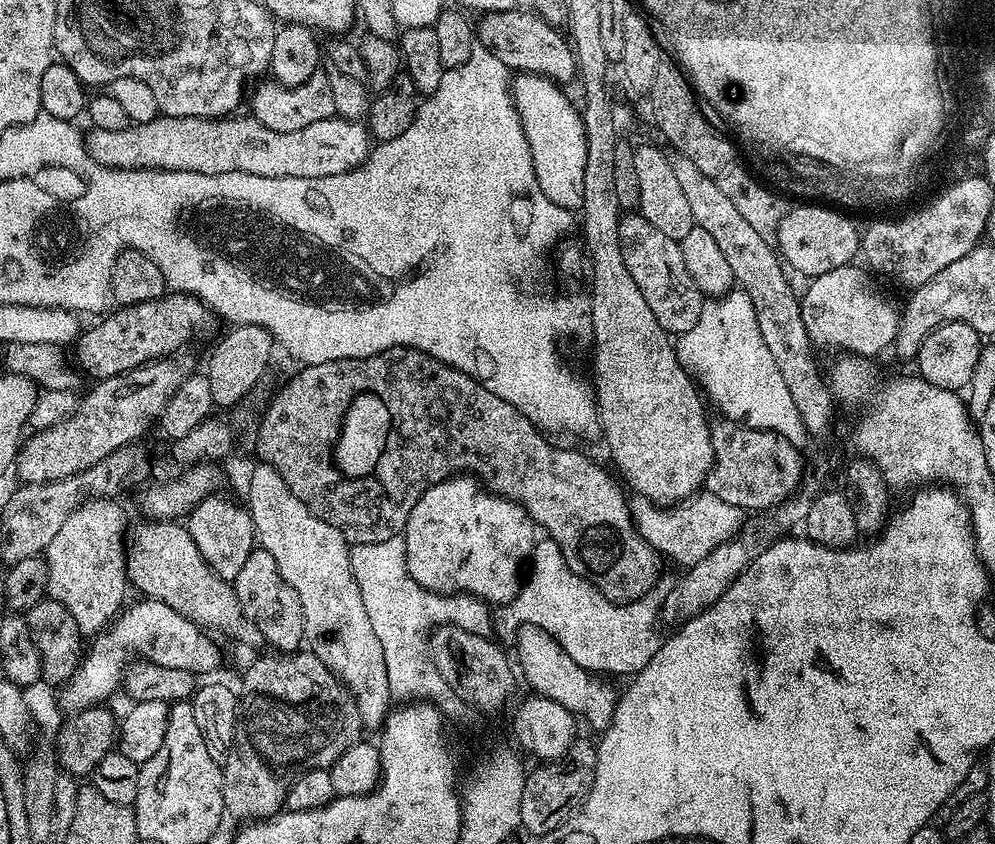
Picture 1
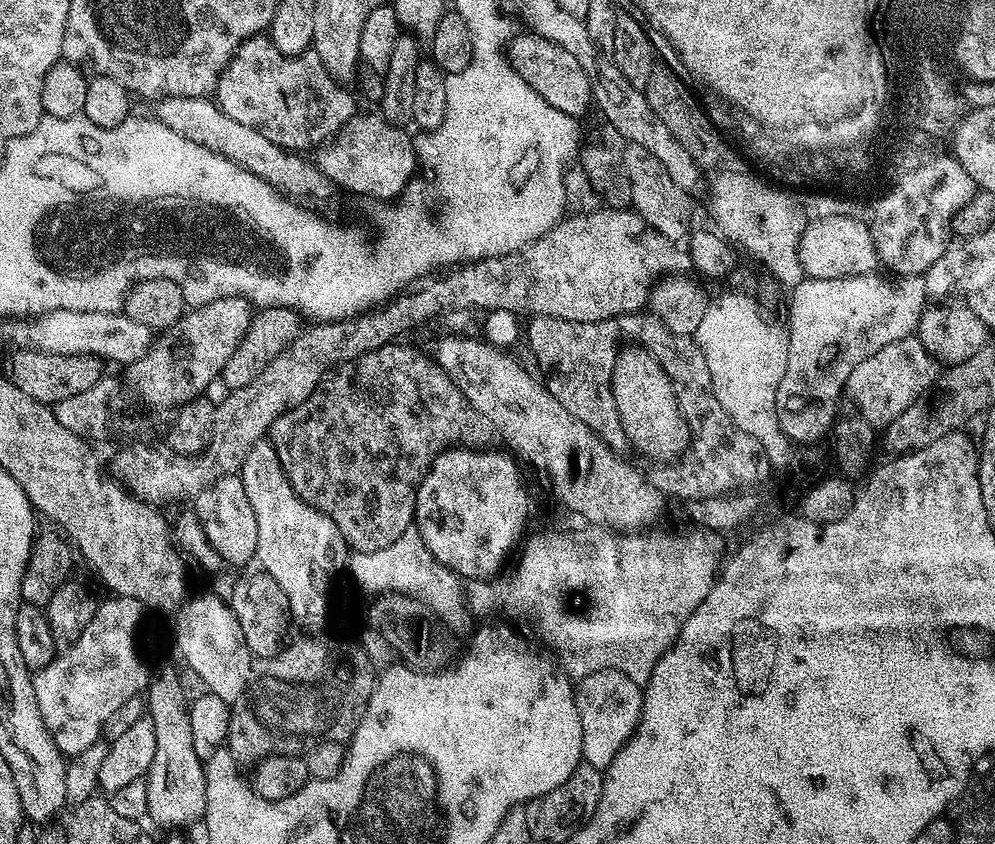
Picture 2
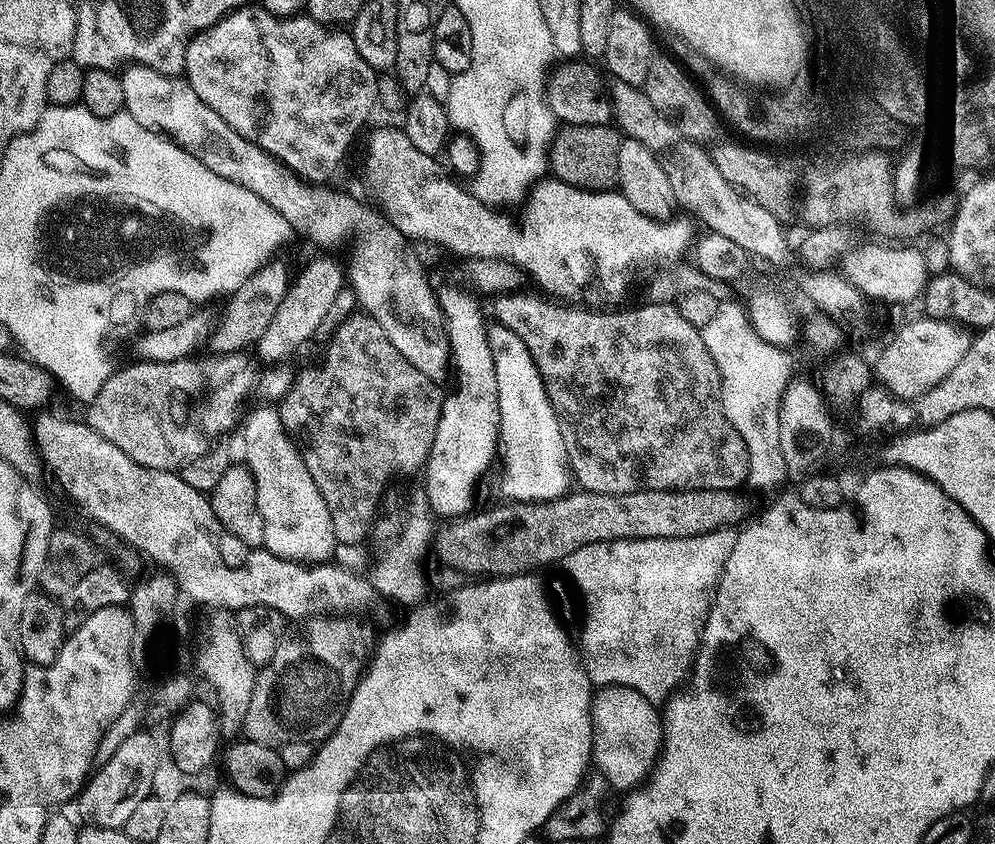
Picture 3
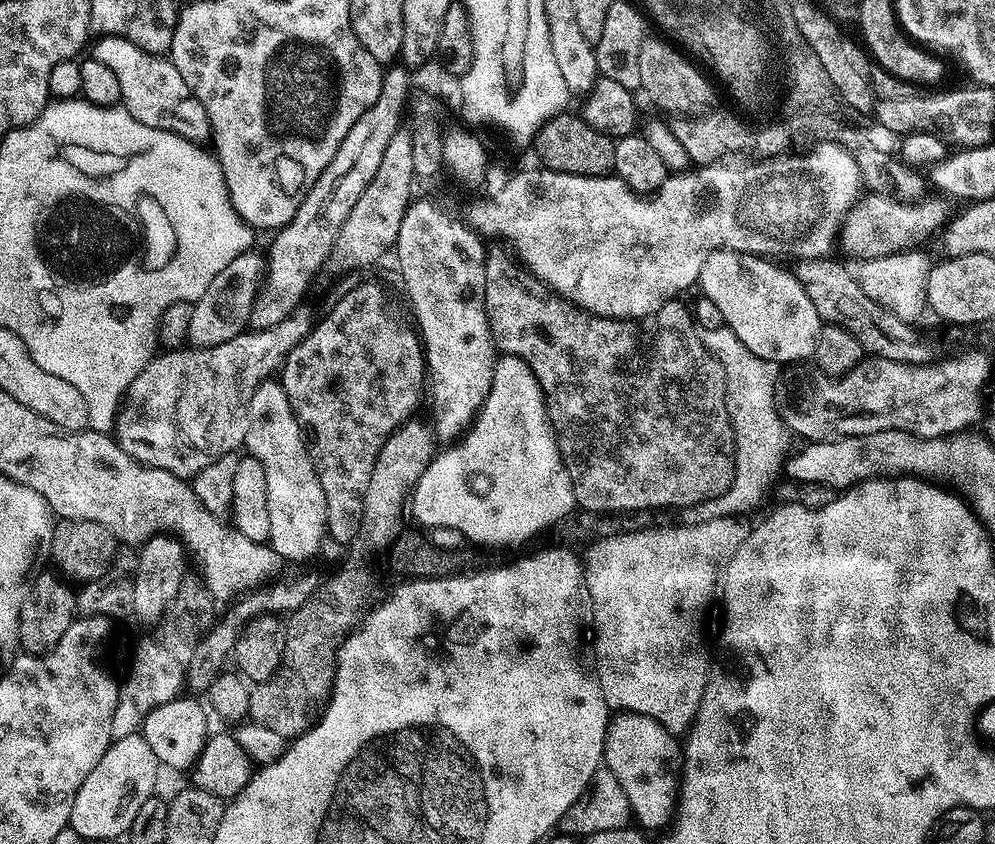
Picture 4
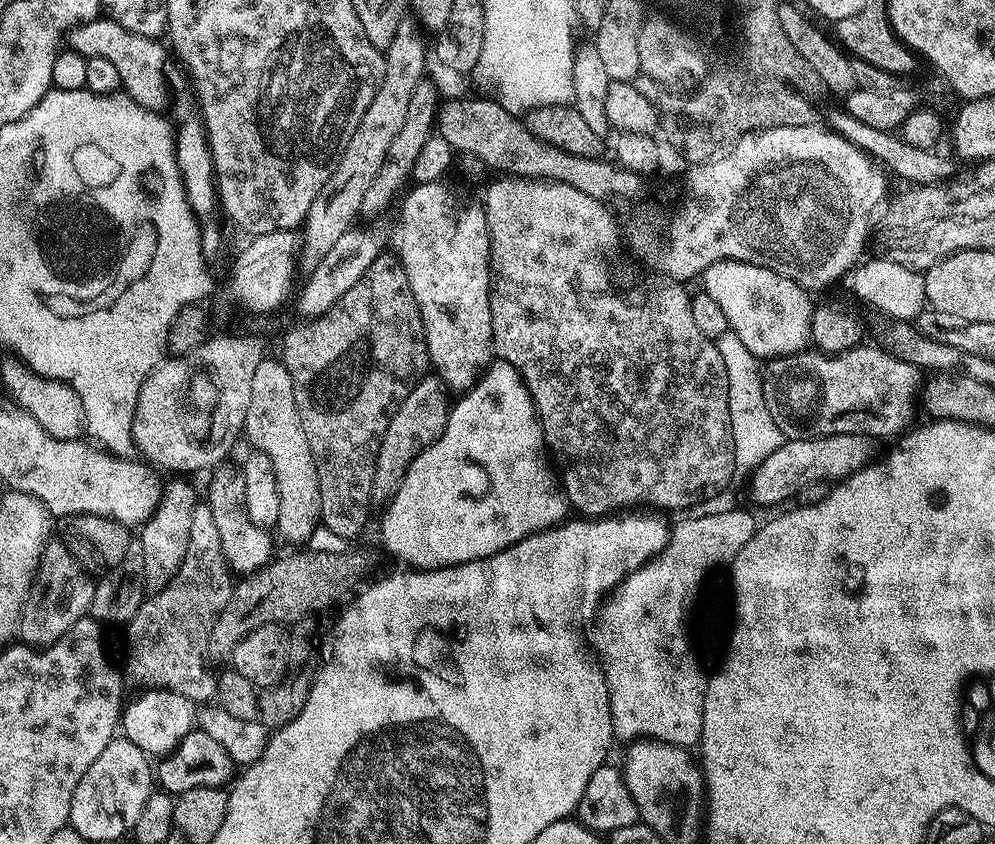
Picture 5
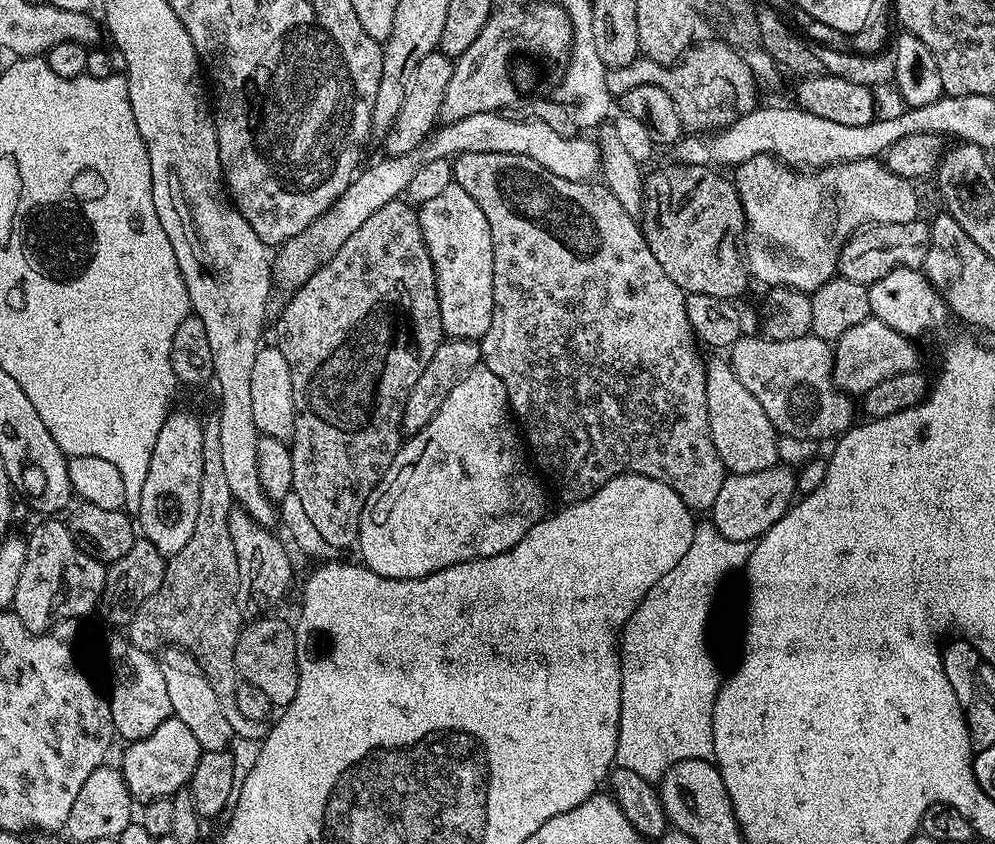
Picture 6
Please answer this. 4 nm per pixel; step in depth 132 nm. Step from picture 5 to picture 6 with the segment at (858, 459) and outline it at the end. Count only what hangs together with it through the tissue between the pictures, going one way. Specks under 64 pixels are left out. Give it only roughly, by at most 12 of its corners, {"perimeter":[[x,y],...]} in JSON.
{"perimeter":[[796,472],[725,475],[711,523],[755,542],[788,513]]}

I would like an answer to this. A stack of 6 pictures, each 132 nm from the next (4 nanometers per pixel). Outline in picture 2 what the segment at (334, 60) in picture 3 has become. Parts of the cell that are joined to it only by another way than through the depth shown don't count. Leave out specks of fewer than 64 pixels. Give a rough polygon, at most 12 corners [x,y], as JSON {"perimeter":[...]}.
{"perimeter":[[261,34],[214,100],[285,150],[317,145],[356,100],[316,52]]}

